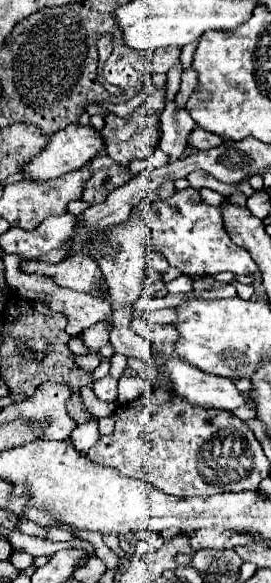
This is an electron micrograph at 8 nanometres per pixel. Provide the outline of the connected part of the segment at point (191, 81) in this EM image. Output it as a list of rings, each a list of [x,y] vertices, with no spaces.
[[[189,68],[181,76],[181,88],[179,88],[179,94],[177,94],[177,106],[183,106],[187,102],[187,98],[195,90],[195,86],[197,86],[197,72],[193,68]]]

